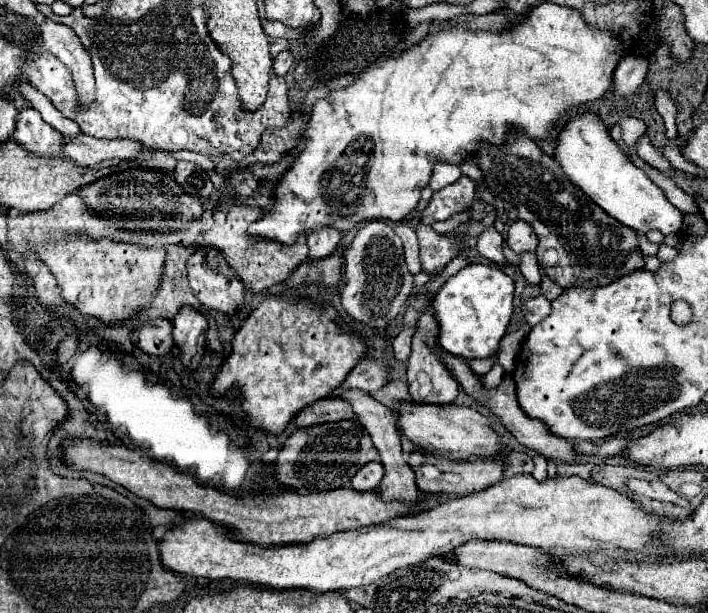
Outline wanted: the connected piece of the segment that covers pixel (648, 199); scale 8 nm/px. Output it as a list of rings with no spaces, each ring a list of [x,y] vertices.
[[[586,112],[584,116],[576,116],[560,130],[554,158],[570,182],[580,186],[582,192],[586,192],[620,224],[644,234],[650,230],[660,230],[664,236],[668,236],[680,230],[682,212],[668,202],[662,188],[658,188],[644,170],[630,162],[630,158],[610,138],[606,126],[596,114]]]

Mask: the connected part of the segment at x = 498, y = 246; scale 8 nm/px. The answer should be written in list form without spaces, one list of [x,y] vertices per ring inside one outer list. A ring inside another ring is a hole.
[[[488,228],[488,230],[484,230],[478,236],[478,242],[476,242],[478,254],[484,256],[484,258],[488,258],[488,260],[492,260],[492,262],[496,262],[498,266],[508,266],[508,260],[506,260],[504,252],[502,252],[502,242],[504,240],[496,232],[496,228]]]

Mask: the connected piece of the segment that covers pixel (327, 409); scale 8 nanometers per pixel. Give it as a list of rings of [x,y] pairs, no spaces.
[[[324,398],[314,402],[312,406],[306,406],[296,418],[298,428],[306,426],[316,426],[316,424],[326,424],[326,422],[340,422],[340,420],[352,420],[356,418],[356,412],[348,402],[342,398]]]

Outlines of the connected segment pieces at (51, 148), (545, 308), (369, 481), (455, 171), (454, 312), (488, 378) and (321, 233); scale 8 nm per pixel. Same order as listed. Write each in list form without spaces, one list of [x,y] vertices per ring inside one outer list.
[[[24,108],[18,114],[12,138],[28,152],[36,152],[44,156],[62,154],[62,134],[56,132],[52,126],[48,126],[42,120],[40,112],[34,108]]]
[[[544,294],[528,298],[522,306],[522,314],[524,314],[524,320],[534,326],[550,314],[550,300]]]
[[[368,462],[352,478],[352,488],[356,488],[356,490],[376,490],[380,486],[382,476],[384,476],[382,464],[380,462]]]
[[[438,162],[438,164],[434,166],[434,174],[432,174],[432,178],[430,178],[430,188],[432,188],[432,190],[442,190],[442,188],[454,184],[460,176],[462,176],[460,166],[446,164],[446,162]]]
[[[468,264],[458,274],[450,276],[432,298],[432,310],[438,320],[438,344],[464,360],[490,356],[512,318],[514,282],[498,266]]]
[[[494,364],[492,370],[488,374],[484,374],[486,388],[496,388],[496,384],[500,384],[500,380],[502,380],[502,374],[504,374],[504,368],[500,364]]]
[[[320,228],[308,236],[308,260],[316,262],[332,256],[340,246],[342,234],[334,228]]]

